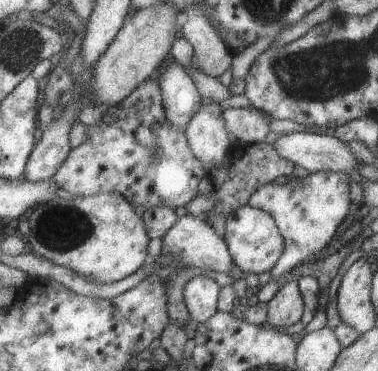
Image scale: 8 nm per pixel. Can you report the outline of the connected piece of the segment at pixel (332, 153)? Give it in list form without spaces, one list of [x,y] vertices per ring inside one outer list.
[[[289,132],[272,143],[275,151],[293,165],[316,171],[344,171],[359,176],[357,169],[361,162],[351,153],[348,142],[335,136]]]

